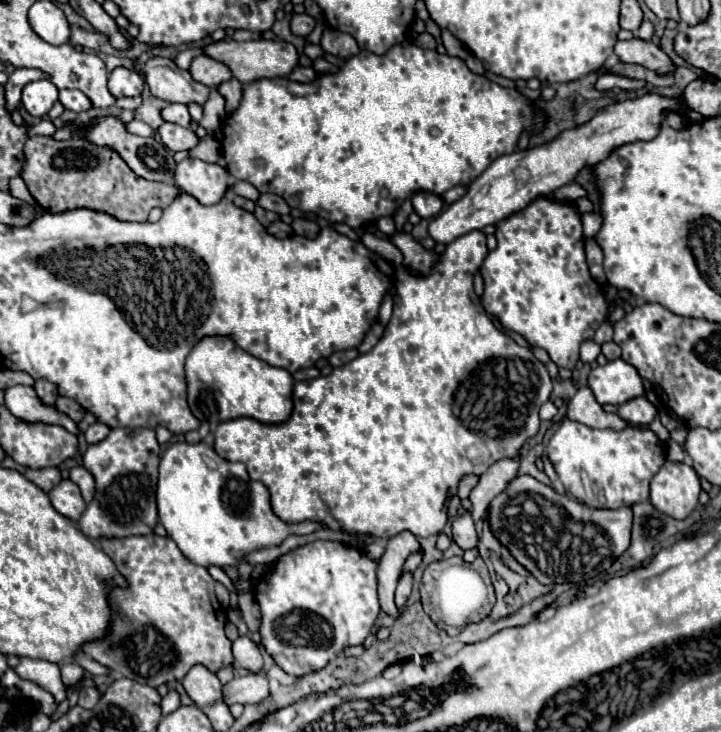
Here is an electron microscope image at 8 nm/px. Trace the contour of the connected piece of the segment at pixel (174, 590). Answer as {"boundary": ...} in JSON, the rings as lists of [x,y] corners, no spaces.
{"boundary":[[[156,533],[148,535],[132,535],[132,537],[100,537],[96,543],[102,551],[114,561],[118,573],[126,579],[126,587],[112,587],[108,591],[110,605],[110,627],[108,631],[94,641],[86,641],[82,651],[90,655],[94,661],[104,665],[116,677],[128,677],[140,681],[144,685],[158,687],[168,681],[182,679],[184,673],[196,663],[208,665],[214,673],[232,663],[232,643],[224,635],[226,625],[226,609],[218,603],[214,595],[214,579],[208,569],[188,561],[178,545],[170,537],[160,537]]]}

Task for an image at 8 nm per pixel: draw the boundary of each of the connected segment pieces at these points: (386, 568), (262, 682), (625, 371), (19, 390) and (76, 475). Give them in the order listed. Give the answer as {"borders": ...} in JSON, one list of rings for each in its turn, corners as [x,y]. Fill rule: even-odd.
{"borders":[[[[402,531],[394,537],[388,539],[386,549],[382,559],[378,561],[378,597],[380,597],[380,607],[392,615],[398,617],[398,609],[394,605],[394,591],[396,591],[396,581],[402,573],[402,565],[408,559],[410,553],[414,553],[420,547],[418,539],[410,531]]],[[[248,673],[248,675],[236,675],[230,683],[222,685],[222,699],[226,705],[232,703],[260,703],[270,695],[268,689],[268,677],[264,673]]],[[[614,359],[592,369],[588,375],[588,387],[594,391],[600,405],[622,405],[624,401],[644,395],[642,377],[624,359]]],[[[14,385],[14,387],[10,387],[10,389],[4,391],[4,401],[6,401],[6,403],[4,403],[6,409],[8,409],[12,415],[16,415],[16,417],[20,417],[20,419],[24,419],[24,421],[48,421],[48,423],[58,423],[58,425],[64,425],[64,429],[68,429],[68,431],[74,433],[74,435],[80,433],[78,425],[76,425],[70,417],[58,413],[54,407],[48,409],[46,405],[40,405],[40,399],[36,397],[34,387]]],[[[74,467],[70,469],[70,479],[80,487],[84,501],[90,503],[94,497],[94,477],[84,467]]]]}

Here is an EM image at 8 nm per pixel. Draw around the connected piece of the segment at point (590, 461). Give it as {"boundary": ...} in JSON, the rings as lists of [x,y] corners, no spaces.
{"boundary":[[[564,417],[560,421],[560,427],[552,435],[552,439],[548,441],[544,453],[552,461],[552,465],[556,469],[556,475],[562,481],[566,493],[570,493],[580,503],[584,503],[588,507],[594,507],[594,509],[616,509],[620,505],[634,505],[634,503],[648,501],[650,481],[652,481],[654,473],[666,461],[664,443],[648,427],[626,425],[620,431],[614,431],[614,429],[592,429],[592,427],[586,427],[586,425],[578,423],[578,421],[572,421],[568,417]]]}

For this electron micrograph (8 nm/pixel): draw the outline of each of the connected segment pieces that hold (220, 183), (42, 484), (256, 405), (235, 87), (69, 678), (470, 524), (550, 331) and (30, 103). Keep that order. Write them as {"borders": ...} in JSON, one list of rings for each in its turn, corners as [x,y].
{"borders":[[[[186,157],[178,163],[174,181],[180,191],[196,197],[202,205],[214,205],[230,191],[228,169],[224,165],[194,157]]],[[[44,467],[44,469],[26,469],[24,477],[28,481],[32,481],[36,487],[40,487],[44,493],[48,493],[52,487],[56,487],[62,477],[60,477],[60,471],[54,469],[54,467]]],[[[230,337],[200,339],[186,357],[186,381],[192,413],[200,421],[208,421],[210,427],[236,417],[252,417],[260,423],[284,423],[292,413],[292,375],[246,353]]],[[[230,79],[230,81],[226,81],[226,83],[220,83],[216,89],[218,89],[220,95],[226,99],[226,111],[230,113],[232,109],[236,109],[236,105],[240,103],[242,83],[236,81],[236,79]]],[[[68,661],[68,663],[62,665],[62,681],[64,681],[64,685],[68,685],[70,689],[76,685],[76,681],[78,681],[82,675],[84,675],[84,669],[82,669],[78,663]]],[[[462,513],[452,521],[452,539],[456,541],[458,547],[472,549],[478,545],[478,535],[474,529],[474,521],[470,517],[470,513]]],[[[538,197],[532,205],[512,217],[506,217],[496,227],[498,247],[488,253],[480,267],[484,279],[484,295],[480,297],[482,307],[490,317],[496,317],[504,329],[522,335],[534,347],[546,349],[558,367],[574,369],[580,359],[580,343],[592,339],[604,317],[610,313],[610,303],[604,297],[604,289],[588,273],[580,213],[570,203]]],[[[32,81],[22,91],[22,105],[34,117],[44,117],[58,101],[58,89],[52,81]]]]}

